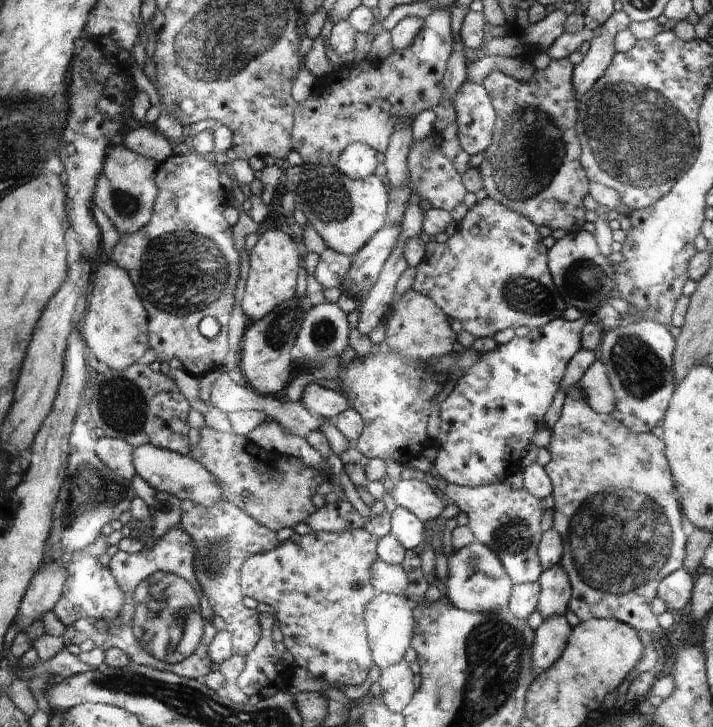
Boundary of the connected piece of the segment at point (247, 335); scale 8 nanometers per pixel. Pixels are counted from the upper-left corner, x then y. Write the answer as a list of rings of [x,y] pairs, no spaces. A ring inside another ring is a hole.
[[[295,296],[293,300],[275,308],[265,320],[257,320],[243,332],[243,338],[239,342],[239,368],[247,384],[259,394],[275,396],[291,386],[291,350],[295,350],[295,344],[303,330],[303,322],[309,312],[311,308],[303,310],[301,298]]]

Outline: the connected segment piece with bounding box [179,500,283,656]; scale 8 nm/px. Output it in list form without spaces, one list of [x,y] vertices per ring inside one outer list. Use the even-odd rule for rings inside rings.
[[[229,500],[215,508],[203,508],[195,502],[183,502],[183,522],[179,528],[193,538],[195,544],[193,566],[199,584],[203,586],[205,596],[209,598],[209,604],[215,610],[215,614],[225,620],[227,632],[233,634],[235,652],[241,656],[249,656],[257,648],[263,636],[263,628],[259,624],[261,612],[249,610],[243,604],[245,592],[241,586],[241,576],[243,576],[241,570],[249,558],[253,558],[255,554],[281,548],[283,542],[277,540],[277,532],[259,524],[249,512],[231,504]]]

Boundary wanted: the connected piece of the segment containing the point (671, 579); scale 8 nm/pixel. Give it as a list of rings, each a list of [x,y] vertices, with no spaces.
[[[681,568],[669,576],[665,576],[659,582],[657,596],[665,604],[665,610],[681,610],[687,602],[691,602],[691,590],[693,590],[693,576]]]

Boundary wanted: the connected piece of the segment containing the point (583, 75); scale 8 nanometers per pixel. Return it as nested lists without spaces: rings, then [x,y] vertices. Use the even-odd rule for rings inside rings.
[[[615,8],[615,12],[597,30],[593,30],[595,36],[589,40],[589,50],[583,54],[583,60],[573,70],[573,86],[579,94],[589,90],[595,84],[595,80],[603,76],[605,68],[613,60],[613,54],[617,52],[613,48],[615,36],[627,30],[629,24],[629,16],[621,8]]]

